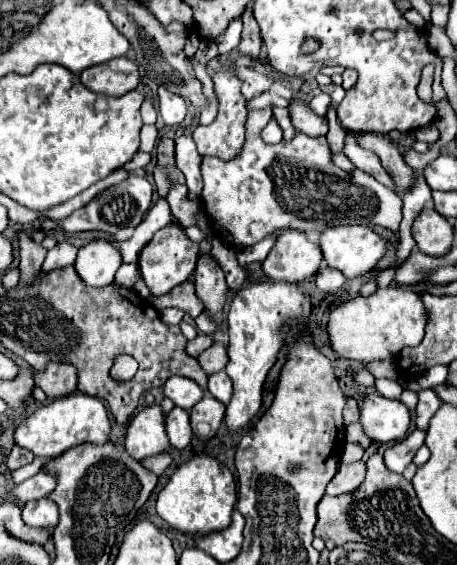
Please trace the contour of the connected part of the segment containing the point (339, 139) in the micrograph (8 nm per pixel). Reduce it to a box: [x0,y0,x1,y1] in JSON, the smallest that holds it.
[326,106,346,152]

